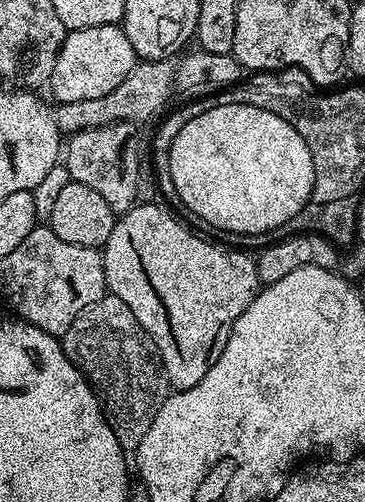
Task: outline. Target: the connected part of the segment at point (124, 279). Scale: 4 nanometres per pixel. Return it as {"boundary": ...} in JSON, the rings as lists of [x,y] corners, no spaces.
{"boundary":[[[138,203],[114,220],[101,259],[105,268],[106,290],[112,296],[123,299],[123,303],[131,307],[131,315],[139,319],[143,331],[151,335],[170,386],[177,391],[195,387],[195,383],[211,371],[219,355],[223,355],[223,347],[227,347],[227,339],[239,315],[247,311],[259,292],[257,262],[248,252],[214,243],[193,232],[168,208],[157,203]]]}

